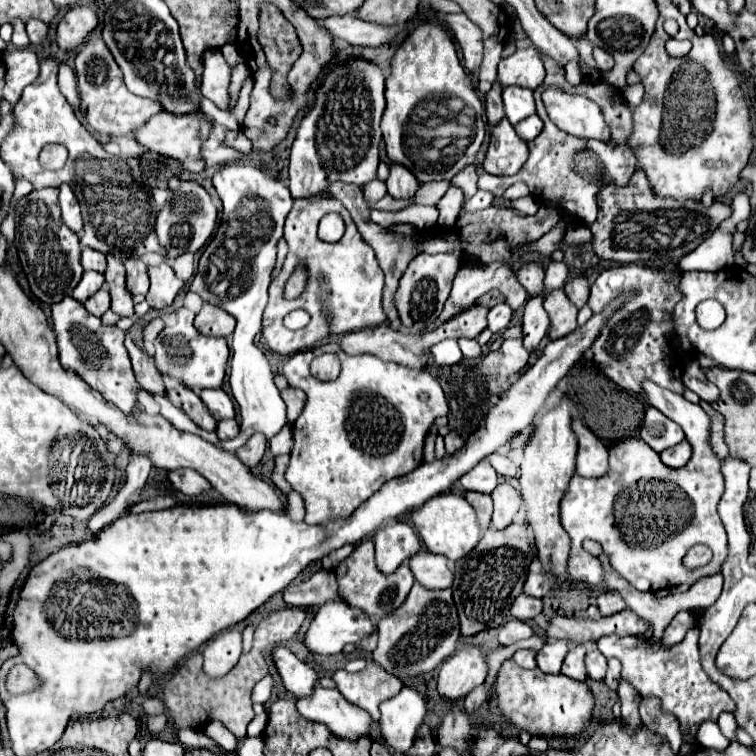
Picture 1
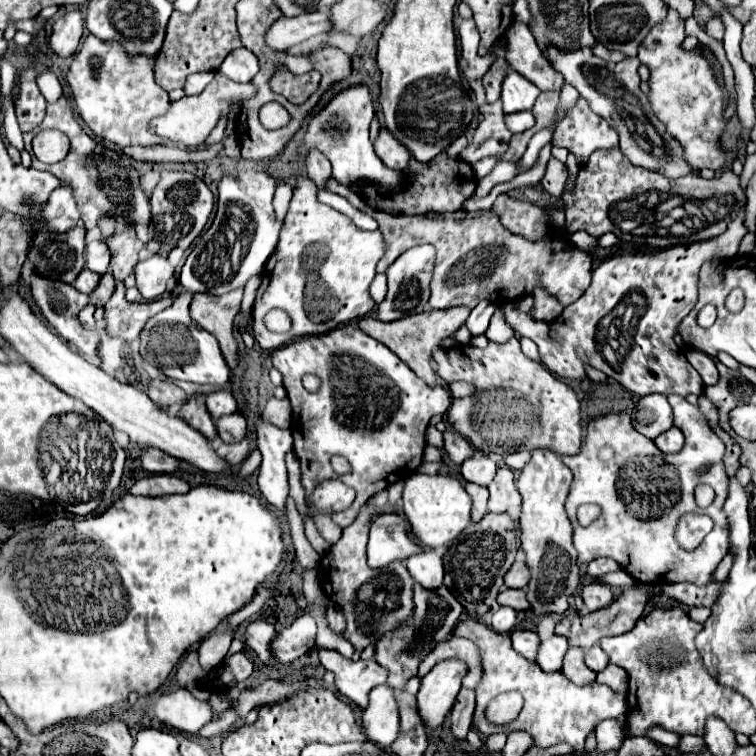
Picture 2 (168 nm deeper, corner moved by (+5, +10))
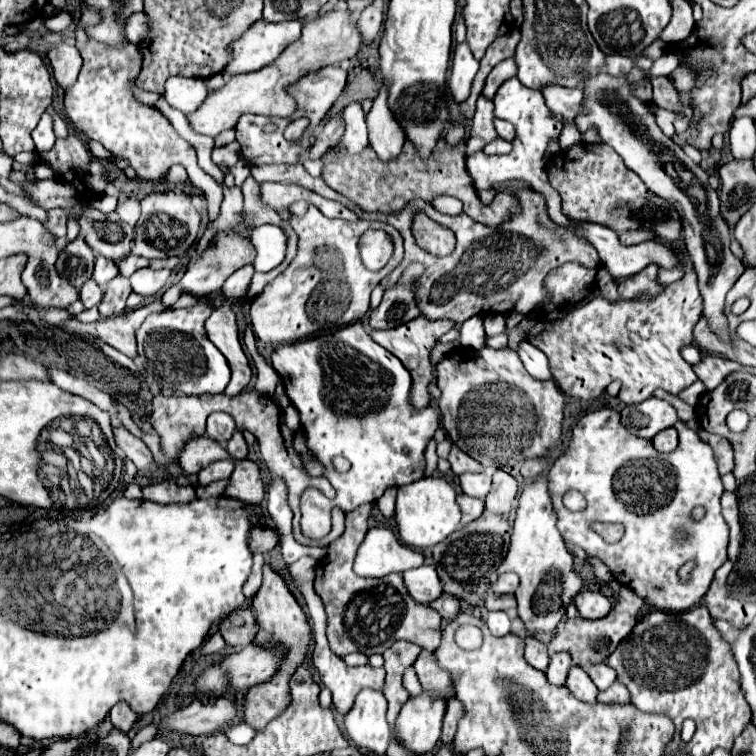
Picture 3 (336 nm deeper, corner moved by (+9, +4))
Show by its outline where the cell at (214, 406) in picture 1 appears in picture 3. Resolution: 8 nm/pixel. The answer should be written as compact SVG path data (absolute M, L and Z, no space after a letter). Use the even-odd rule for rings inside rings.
M212 413L208 417L208 431L206 435L214 441L218 441L220 445L226 445L230 435L236 431L236 425L234 425L234 419L226 413Z

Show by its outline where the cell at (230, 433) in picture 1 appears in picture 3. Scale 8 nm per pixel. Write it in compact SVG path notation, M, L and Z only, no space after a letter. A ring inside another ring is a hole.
M236 431L236 433L232 435L232 439L228 441L226 449L228 449L228 453L230 453L232 457L236 457L236 459L246 459L246 457L248 457L248 445L246 445L246 441L244 441L244 437L242 437L240 431Z

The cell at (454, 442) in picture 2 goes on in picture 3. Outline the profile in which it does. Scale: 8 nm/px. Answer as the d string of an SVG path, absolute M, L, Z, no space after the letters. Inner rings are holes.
M456 445L452 447L452 451L450 451L450 457L448 457L448 461L450 461L450 465L452 465L452 471L456 473L456 475L462 475L462 473L468 473L468 471L472 471L472 473L478 473L478 471L484 471L484 467L478 463L478 461L474 461L472 457L468 457L464 451L460 451Z

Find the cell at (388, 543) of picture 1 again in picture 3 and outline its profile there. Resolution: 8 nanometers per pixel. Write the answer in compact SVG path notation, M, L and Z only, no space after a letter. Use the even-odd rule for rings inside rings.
M374 527L358 549L354 571L360 577L384 577L420 567L424 555L418 549L402 545L390 529Z

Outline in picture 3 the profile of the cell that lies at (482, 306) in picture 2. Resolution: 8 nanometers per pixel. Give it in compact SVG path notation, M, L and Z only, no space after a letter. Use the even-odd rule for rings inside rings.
M470 317L468 321L462 323L460 343L464 347L472 347L472 349L486 347L486 335L484 335L484 327L482 327L480 317Z

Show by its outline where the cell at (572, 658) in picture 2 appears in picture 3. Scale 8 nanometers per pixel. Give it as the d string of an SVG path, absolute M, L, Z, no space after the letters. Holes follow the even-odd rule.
M572 667L570 673L568 673L568 679L566 679L566 687L574 693L576 699L588 703L588 705L594 705L596 703L596 695L598 695L598 689L596 685L592 683L592 679L588 677L588 673L582 669L582 667Z

